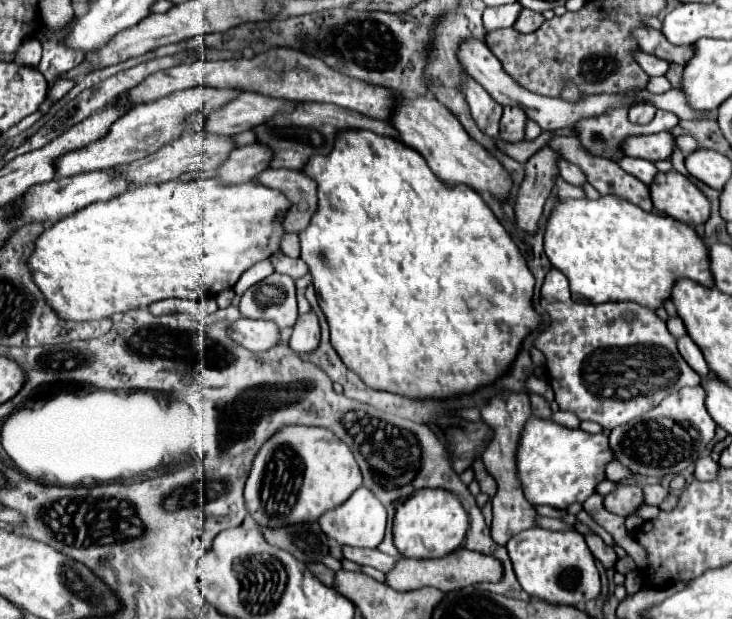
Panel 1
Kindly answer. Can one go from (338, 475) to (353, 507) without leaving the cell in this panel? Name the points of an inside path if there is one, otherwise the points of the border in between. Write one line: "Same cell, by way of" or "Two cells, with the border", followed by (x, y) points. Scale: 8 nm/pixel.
Two cells, with the border (318, 520), (326, 510), (337, 508), (341, 503), (349, 499), (362, 484)

